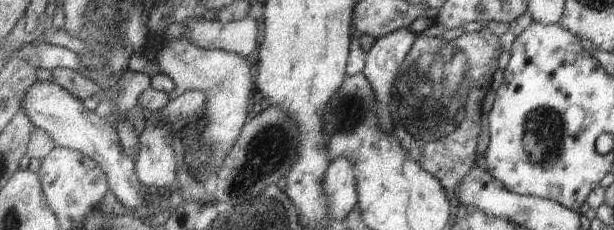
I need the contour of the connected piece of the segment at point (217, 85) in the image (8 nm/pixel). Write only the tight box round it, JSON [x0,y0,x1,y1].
[158,39,253,183]

